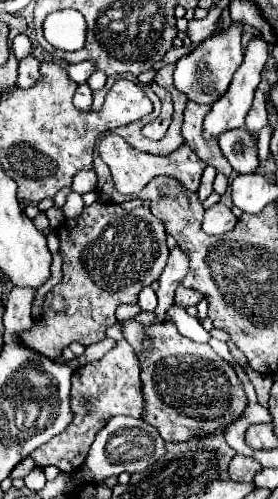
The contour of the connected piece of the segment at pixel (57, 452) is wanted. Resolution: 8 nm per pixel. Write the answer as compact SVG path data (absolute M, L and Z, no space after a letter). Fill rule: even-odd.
M120 340L104 358L90 362L78 368L72 376L72 408L74 408L74 422L70 428L58 436L54 436L48 444L36 448L30 456L36 460L38 466L56 466L62 472L74 472L88 456L88 448L94 442L98 430L116 414L126 414L140 418L144 414L144 396L142 396L142 382L140 382L140 368L138 360L120 350L130 348L126 340Z

